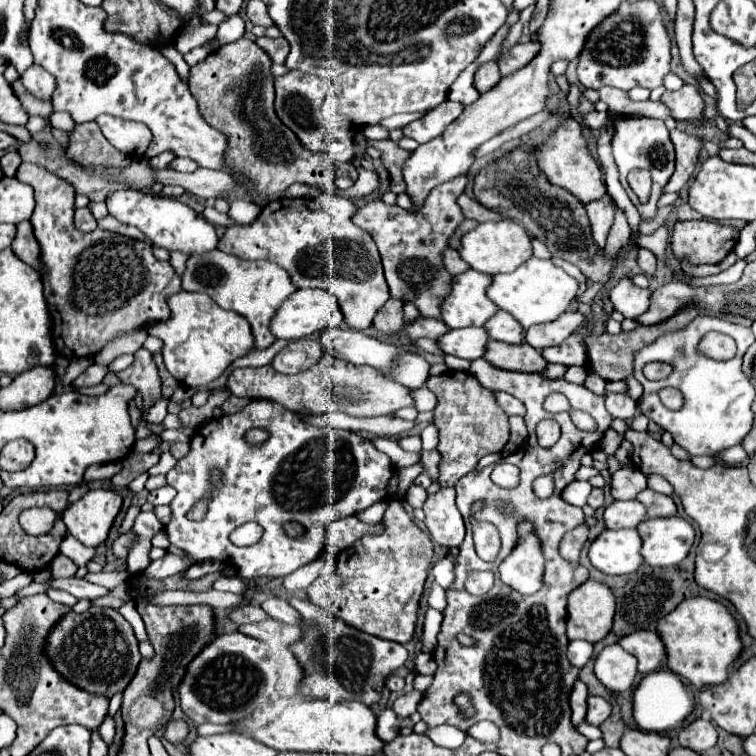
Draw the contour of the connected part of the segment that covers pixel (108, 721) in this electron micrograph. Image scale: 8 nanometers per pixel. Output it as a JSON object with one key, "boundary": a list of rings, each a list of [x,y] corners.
{"boundary":[[[109,714],[105,716],[103,724],[99,726],[99,734],[101,734],[101,738],[103,738],[107,744],[113,742],[113,736],[115,736],[115,720],[113,720]]]}

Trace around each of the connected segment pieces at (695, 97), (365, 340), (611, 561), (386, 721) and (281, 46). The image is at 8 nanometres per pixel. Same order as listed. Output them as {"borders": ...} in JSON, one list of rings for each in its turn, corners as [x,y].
{"borders":[[[[685,84],[681,90],[667,90],[661,96],[661,102],[671,108],[675,118],[701,118],[705,112],[705,102],[701,92],[693,84]]],[[[329,328],[321,336],[321,344],[323,344],[327,354],[341,358],[341,360],[347,360],[351,364],[367,364],[367,366],[375,368],[379,374],[383,374],[385,378],[389,378],[391,382],[399,382],[399,384],[407,386],[409,390],[423,388],[427,378],[429,378],[429,362],[425,358],[413,354],[405,346],[395,346],[395,344],[383,342],[375,336],[367,336],[365,332],[359,332],[353,328],[347,328],[347,330]]],[[[603,530],[589,546],[589,562],[603,574],[631,574],[643,564],[637,530]]],[[[383,708],[383,710],[377,714],[377,728],[375,728],[375,734],[377,734],[377,738],[381,738],[385,744],[391,742],[391,740],[399,734],[399,728],[397,728],[397,714],[395,714],[391,708]]],[[[263,36],[263,38],[257,38],[255,40],[257,46],[261,46],[275,64],[283,64],[287,54],[289,54],[289,42],[285,42],[285,38],[269,38],[269,36]]]]}

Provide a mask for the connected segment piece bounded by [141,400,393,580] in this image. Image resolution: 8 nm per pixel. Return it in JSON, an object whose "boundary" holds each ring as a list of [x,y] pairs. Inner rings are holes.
{"boundary":[[[249,402],[241,412],[213,418],[201,426],[191,440],[189,454],[169,470],[167,484],[175,486],[177,496],[171,502],[173,518],[165,530],[169,542],[187,552],[187,556],[167,554],[161,560],[153,560],[141,574],[159,580],[185,572],[191,564],[219,560],[233,562],[243,578],[279,578],[313,562],[325,550],[325,528],[331,522],[363,512],[375,502],[385,500],[389,496],[387,486],[391,478],[393,466],[389,458],[379,452],[369,438],[347,430],[309,426],[279,402]],[[251,428],[267,430],[269,438],[259,446],[249,444],[245,434]],[[211,468],[223,472],[223,484],[209,502],[207,520],[193,522],[187,518],[187,512],[209,488]],[[245,522],[261,524],[263,538],[253,546],[239,548],[229,540],[229,534]],[[287,522],[299,522],[305,526],[305,534],[291,538],[283,530]]]}

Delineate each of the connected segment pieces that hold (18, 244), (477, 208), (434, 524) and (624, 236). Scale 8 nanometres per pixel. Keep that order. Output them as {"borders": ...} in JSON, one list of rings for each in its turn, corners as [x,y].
{"borders":[[[[25,220],[25,222],[17,224],[17,236],[11,244],[11,250],[15,252],[17,258],[21,258],[23,262],[27,262],[35,270],[39,270],[39,246],[37,246],[37,240],[33,238],[31,222]]],[[[461,194],[461,196],[457,198],[457,204],[461,206],[461,212],[463,212],[465,218],[473,218],[473,220],[477,220],[477,222],[487,222],[487,220],[499,220],[499,218],[501,218],[497,212],[487,210],[487,208],[481,206],[477,200],[473,200],[473,198],[465,196],[465,194]]],[[[441,488],[439,492],[427,496],[423,504],[423,512],[425,512],[425,524],[429,528],[433,542],[447,548],[461,546],[465,536],[465,524],[455,504],[453,488]]],[[[617,210],[615,214],[615,224],[609,232],[609,238],[607,238],[607,246],[605,246],[605,254],[609,258],[615,258],[617,252],[629,242],[631,238],[631,230],[629,230],[629,224],[625,220],[625,214],[621,210]]]]}

